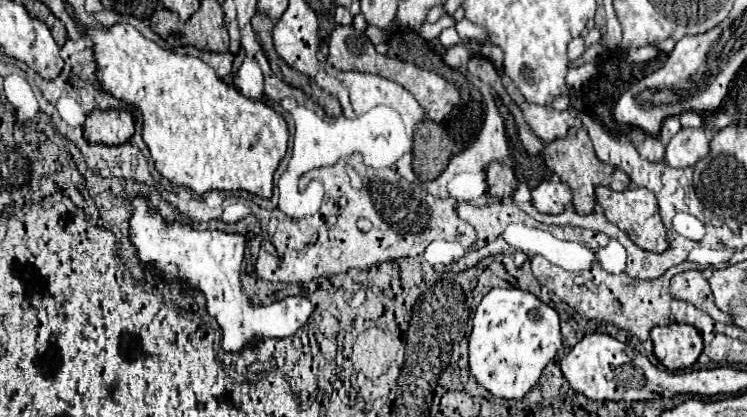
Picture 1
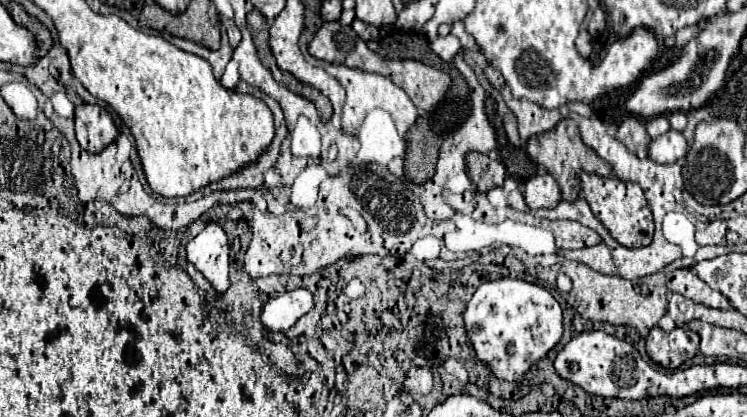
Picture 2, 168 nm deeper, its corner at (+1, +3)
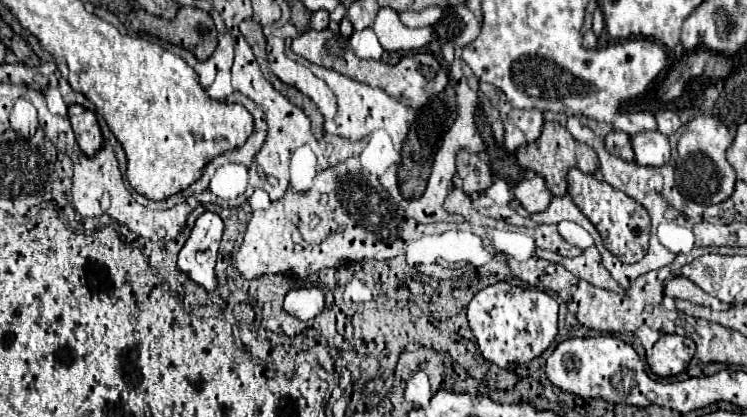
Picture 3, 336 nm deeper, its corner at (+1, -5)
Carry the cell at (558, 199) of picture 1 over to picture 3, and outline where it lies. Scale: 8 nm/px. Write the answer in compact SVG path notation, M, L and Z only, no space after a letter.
M541 176L521 180L513 188L513 194L527 212L543 212L551 202L551 192L547 190L545 180Z

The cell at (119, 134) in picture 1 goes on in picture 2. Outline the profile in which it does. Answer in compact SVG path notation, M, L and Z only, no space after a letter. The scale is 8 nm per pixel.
M81 104L75 108L75 134L81 148L89 152L101 152L119 138L111 114L97 104Z

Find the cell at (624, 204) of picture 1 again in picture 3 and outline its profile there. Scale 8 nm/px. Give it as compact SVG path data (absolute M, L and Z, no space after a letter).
M571 168L567 174L567 194L579 206L579 210L591 220L591 224L597 228L597 232L601 234L605 242L605 248L613 256L617 256L625 264L635 264L647 254L651 220L649 220L647 210L639 202L623 194L621 190L615 190L607 182L597 180L593 174L585 174L575 168Z

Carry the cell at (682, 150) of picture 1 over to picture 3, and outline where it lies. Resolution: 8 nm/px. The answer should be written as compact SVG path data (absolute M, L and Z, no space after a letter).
M657 130L635 134L629 140L635 152L635 162L639 166L663 166L669 162L669 156L671 156L669 140Z

